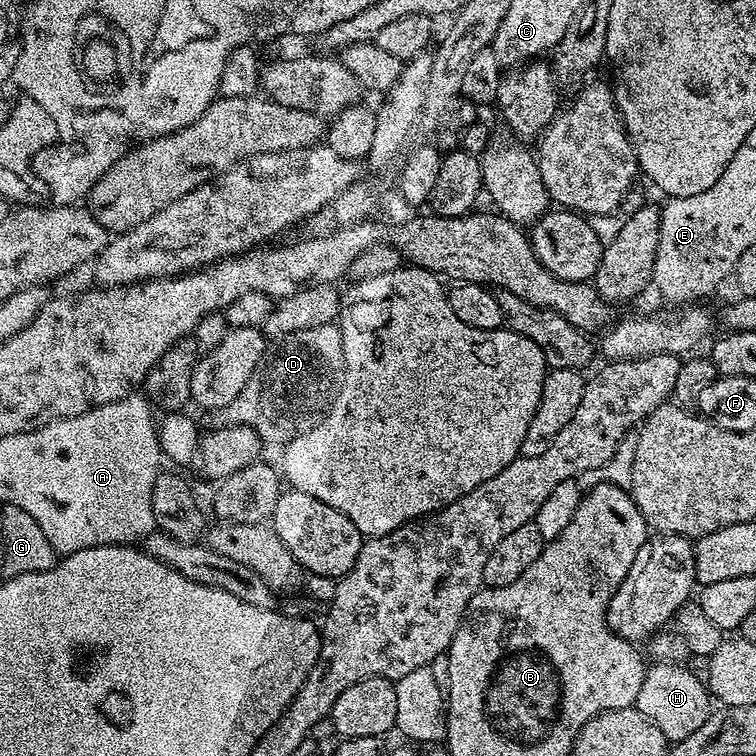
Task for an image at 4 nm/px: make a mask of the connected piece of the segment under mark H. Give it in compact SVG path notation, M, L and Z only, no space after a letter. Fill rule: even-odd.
M652 662L647 665L642 678L642 690L638 690L638 698L634 707L646 718L650 718L662 730L662 734L670 742L690 738L702 722L706 722L714 711L714 700L705 681L700 680L680 662Z

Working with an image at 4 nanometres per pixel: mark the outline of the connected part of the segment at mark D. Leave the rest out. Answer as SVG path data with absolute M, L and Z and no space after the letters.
M339 323L310 326L310 330L298 330L298 334L286 334L286 338L269 343L258 366L254 366L254 374L250 374L250 382L246 382L242 394L238 394L238 398L234 398L230 406L219 409L218 416L221 416L219 419L225 424L250 426L250 430L254 430L254 434L258 434L258 438L264 441L265 445L283 446L318 426L318 422L336 401L342 381L344 355Z

